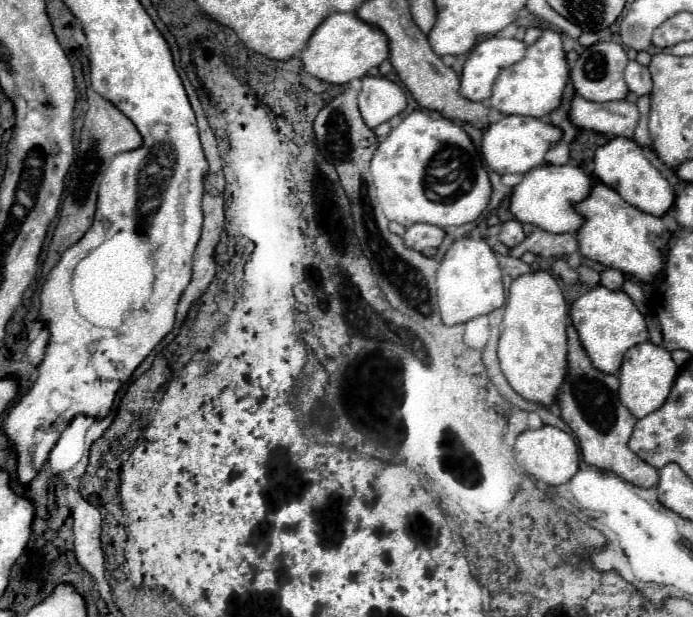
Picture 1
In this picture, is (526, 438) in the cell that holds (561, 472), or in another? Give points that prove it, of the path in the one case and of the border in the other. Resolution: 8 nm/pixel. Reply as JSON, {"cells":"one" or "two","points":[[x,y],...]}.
{"cells":"one","points":[[557,474]]}

